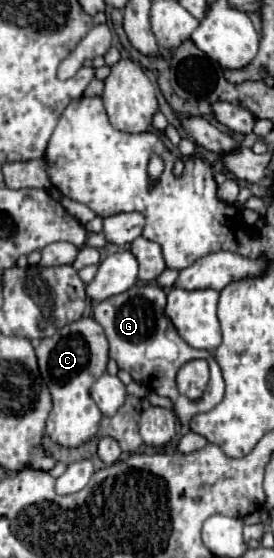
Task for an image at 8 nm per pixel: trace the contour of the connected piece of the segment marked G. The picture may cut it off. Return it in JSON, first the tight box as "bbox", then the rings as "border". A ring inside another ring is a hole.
{"bbox":[93,285,225,425],"border":[[[137,285],[121,295],[115,295],[115,297],[109,297],[109,299],[97,303],[93,307],[93,317],[105,329],[105,335],[109,341],[109,357],[115,359],[119,369],[129,371],[135,381],[143,383],[145,387],[151,387],[155,393],[169,397],[175,403],[175,413],[179,415],[179,421],[185,425],[191,421],[191,417],[213,409],[223,399],[225,385],[223,385],[221,369],[219,369],[217,361],[213,359],[213,355],[209,351],[189,347],[179,337],[171,319],[165,315],[165,303],[167,303],[167,297],[165,297],[161,287]],[[194,359],[205,359],[209,363],[209,369],[211,369],[207,389],[205,389],[203,397],[197,401],[191,401],[185,395],[181,395],[177,389],[177,383],[175,383],[177,371],[187,361]]]}

